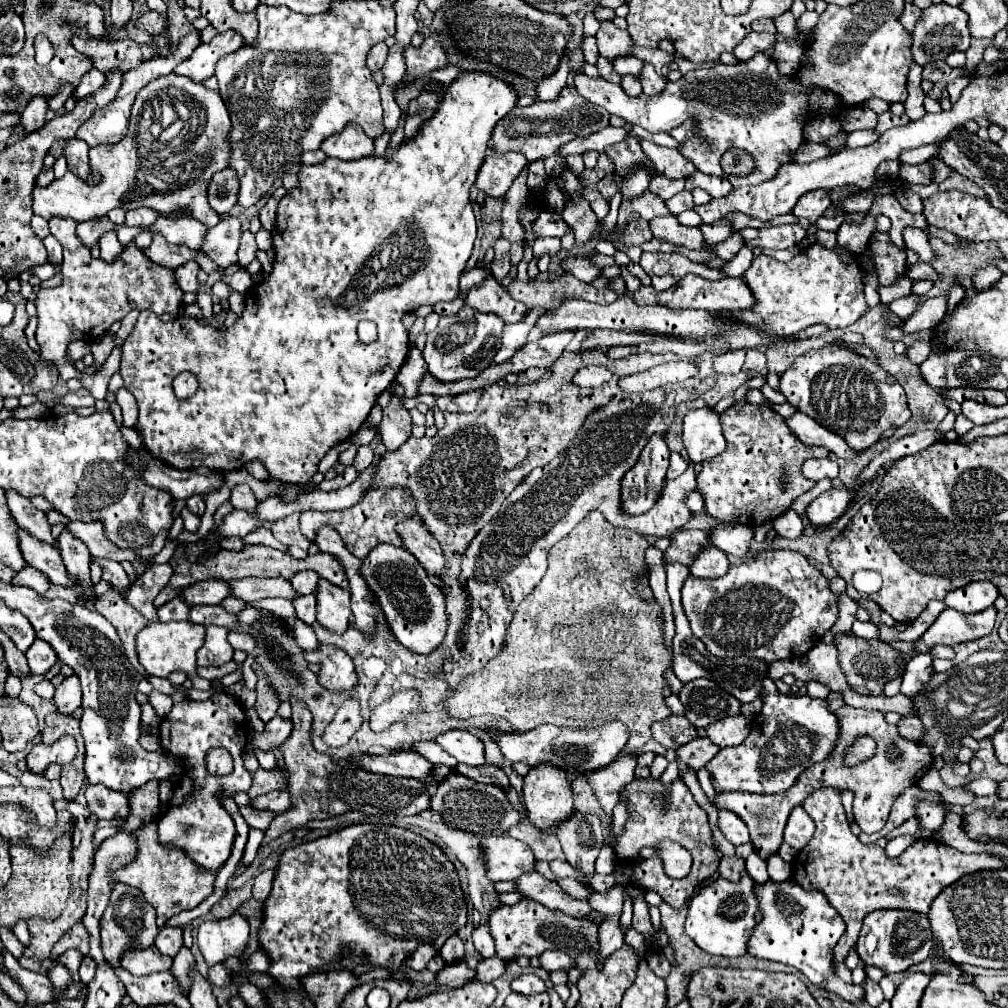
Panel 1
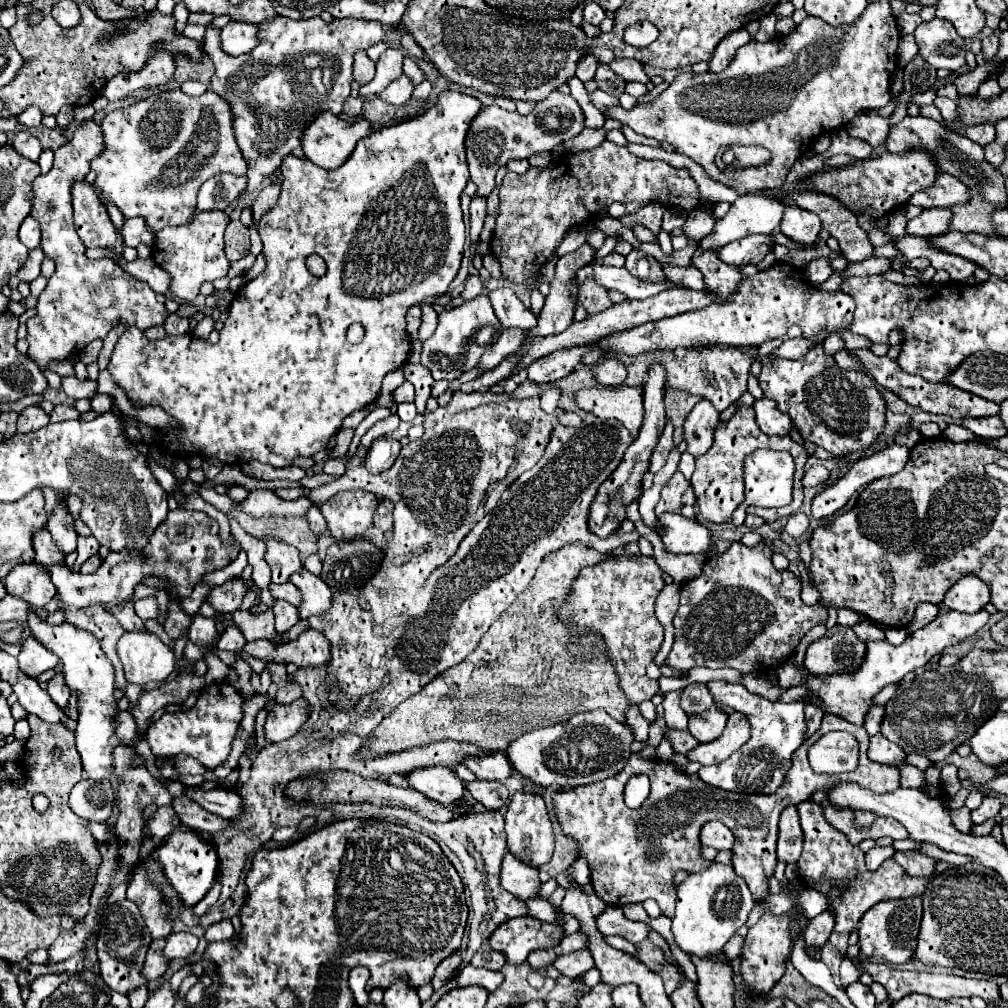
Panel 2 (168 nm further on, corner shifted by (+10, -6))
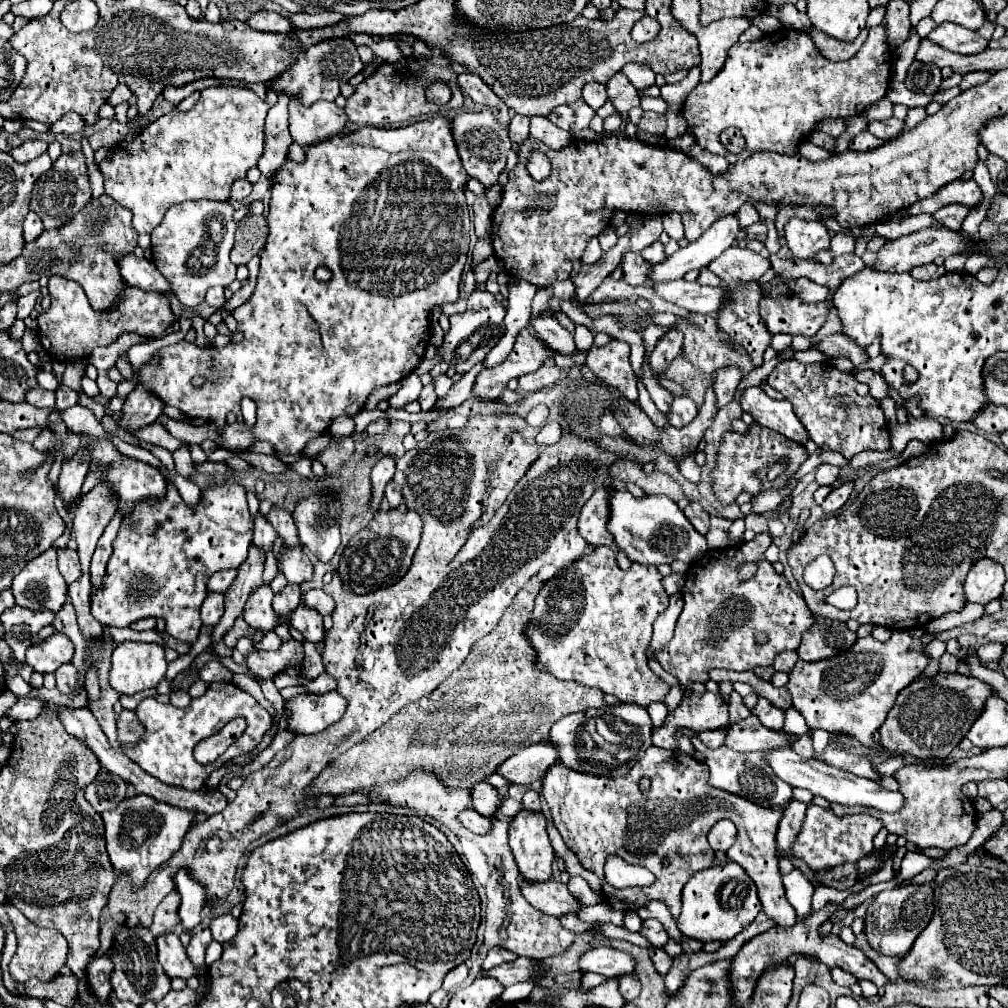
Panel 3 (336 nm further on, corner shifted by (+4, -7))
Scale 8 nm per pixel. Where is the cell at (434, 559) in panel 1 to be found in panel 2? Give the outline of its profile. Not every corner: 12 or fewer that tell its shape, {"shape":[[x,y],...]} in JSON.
{"shape":[[382,500],[376,510],[374,524],[382,532],[390,532],[394,526],[392,502]]}

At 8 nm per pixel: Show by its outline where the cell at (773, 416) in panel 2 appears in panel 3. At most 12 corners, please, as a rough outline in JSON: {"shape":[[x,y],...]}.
{"shape":[[748,387],[740,407],[762,427],[798,443],[808,441],[786,399]]}

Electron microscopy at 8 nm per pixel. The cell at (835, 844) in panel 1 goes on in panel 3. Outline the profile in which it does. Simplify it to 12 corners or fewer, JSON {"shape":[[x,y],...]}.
{"shape":[[808,805],[790,853],[812,871],[856,863],[882,821]]}

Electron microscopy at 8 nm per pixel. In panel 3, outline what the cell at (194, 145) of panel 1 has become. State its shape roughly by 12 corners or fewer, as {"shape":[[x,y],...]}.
{"shape":[[208,87],[99,164],[152,233],[168,207],[228,201],[264,153],[270,103]]}

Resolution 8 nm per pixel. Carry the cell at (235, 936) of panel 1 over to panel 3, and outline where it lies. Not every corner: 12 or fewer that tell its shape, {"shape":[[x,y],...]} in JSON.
{"shape":[[232,913],[212,919],[214,941],[226,943],[238,931]]}

